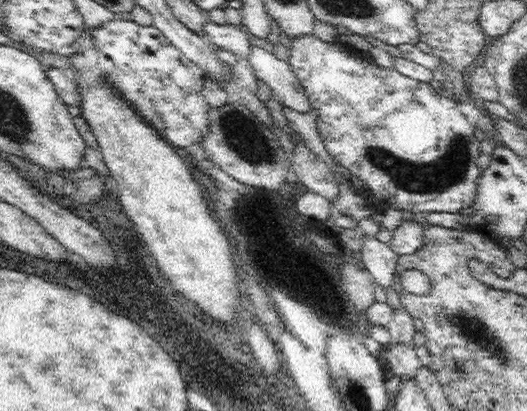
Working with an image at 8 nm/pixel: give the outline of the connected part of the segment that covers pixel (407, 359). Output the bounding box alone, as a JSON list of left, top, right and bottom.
[383,345,423,382]

